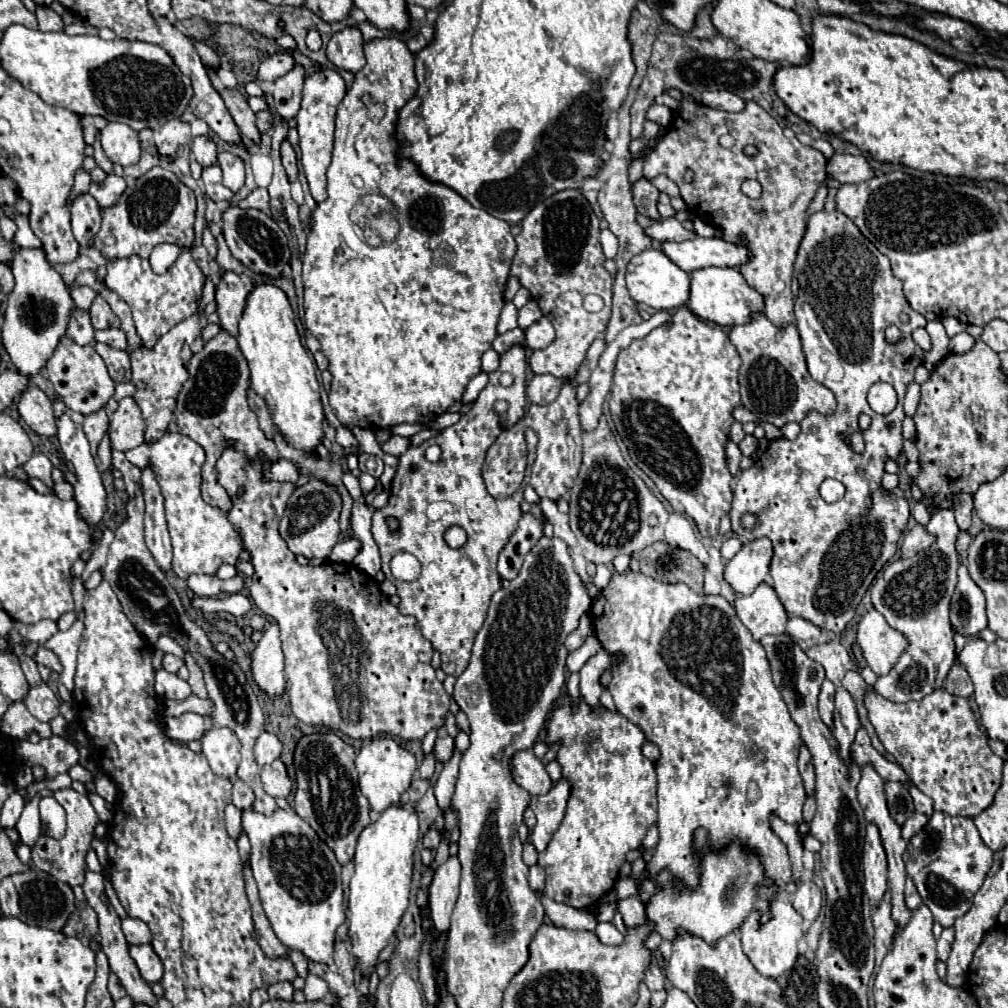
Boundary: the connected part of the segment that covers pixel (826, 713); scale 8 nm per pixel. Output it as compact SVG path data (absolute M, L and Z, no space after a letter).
M825 680L823 688L821 688L821 694L819 694L819 714L821 714L821 720L829 728L833 724L833 696L835 696L835 684Z

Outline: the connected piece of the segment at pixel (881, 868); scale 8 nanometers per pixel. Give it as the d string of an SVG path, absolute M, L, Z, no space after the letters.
M867 824L863 868L865 868L865 890L869 894L871 904L875 906L887 890L887 858L875 824Z

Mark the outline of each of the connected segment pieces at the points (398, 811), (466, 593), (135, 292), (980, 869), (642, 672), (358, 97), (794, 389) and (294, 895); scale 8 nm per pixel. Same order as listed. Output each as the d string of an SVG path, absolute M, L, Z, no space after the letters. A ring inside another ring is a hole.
M391 804L379 816L379 820L371 822L359 836L355 850L355 876L349 884L349 942L351 954L357 960L357 970L363 976L371 976L373 966L377 964L379 952L387 946L389 938L393 938L395 928L401 922L401 916L409 902L411 874L413 874L413 852L419 840L419 818L415 810L405 808L403 804Z
M515 344L501 354L501 364L495 372L489 372L487 386L479 392L475 404L467 414L459 418L457 424L445 428L437 438L425 440L419 446L411 446L401 458L397 474L391 482L389 502L385 508L373 514L373 538L381 550L383 572L397 588L399 612L405 616L415 616L423 636L441 652L441 670L449 676L459 676L471 658L473 640L483 626L489 610L491 596L501 588L501 580L495 572L495 560L507 544L507 536L515 532L515 524L521 516L523 488L505 500L493 498L481 478L481 468L485 462L487 448L497 440L499 414L495 412L495 402L505 400L509 404L505 412L507 424L515 424L525 414L525 382L527 382L527 348L525 344ZM503 372L513 376L511 386L501 386L499 378ZM437 444L443 450L439 462L425 460L425 448ZM431 502L451 502L453 514L431 522L425 514ZM387 518L399 520L399 530L393 532ZM451 526L461 526L467 532L467 542L461 548L451 548L443 534ZM397 552L409 552L421 562L421 576L413 582L395 580L389 562Z
M183 250L181 256L175 260L175 264L161 276L153 274L149 262L139 258L139 256L109 260L107 274L105 274L103 282L123 302L129 304L129 308L133 312L135 328L137 328L137 334L143 340L143 346L153 348L155 342L163 334L167 334L175 324L179 324L181 320L185 320L187 316L197 312L197 306L199 306L199 300L201 300L201 294L203 294L205 274L197 266L191 252Z
M933 812L929 824L909 840L903 860L907 876L911 876L923 904L933 912L935 922L947 928L971 906L975 892L993 864L993 850L981 840L973 820Z
M627 568L625 572L611 576L611 582L607 584L607 588L603 588L599 592L599 596L593 600L591 610L589 610L589 618L591 618L593 634L601 642L605 652L609 652L609 656L613 656L613 654L621 656L621 660L617 660L617 662L611 660L613 662L613 678L609 682L609 692L615 700L615 708L627 720L641 726L647 740L657 744L661 750L661 758L655 764L655 768L657 768L657 798L659 798L659 818L657 818L659 846L653 852L653 860L647 864L647 870L651 872L651 876L655 876L655 872L659 872L659 868L671 868L671 872L679 872L679 876L683 876L683 880L687 880L687 884L695 884L695 852L691 852L691 836L693 836L695 828L703 826L709 830L711 844L715 848L727 846L731 840L739 840L741 844L747 844L751 850L759 852L759 856L763 858L763 866L767 868L767 876L771 876L771 880L775 882L773 888L767 888L767 886L759 888L759 892L763 896L773 896L777 890L795 892L797 886L791 884L791 864L789 864L787 850L783 848L783 842L771 832L771 828L767 824L767 816L771 812L775 812L781 820L787 820L791 824L799 824L799 828L803 828L803 836L807 834L807 824L803 824L803 812L801 812L803 804L805 804L805 792L803 792L801 776L797 770L797 756L799 756L799 748L801 748L799 728L791 720L787 706L783 704L783 698L779 696L779 690L775 688L775 684L771 680L771 670L769 670L763 646L757 640L753 640L751 632L741 624L741 620L735 614L735 608L723 596L699 596L687 584L659 582L655 578L649 578L641 572L633 572L631 568Z
M383 38L383 40L371 40L365 44L365 66L355 74L355 82L353 86L347 90L345 98L341 100L339 108L337 108L337 118L335 118L335 148L333 148L333 160L327 168L327 200L319 202L317 208L313 210L313 224L311 224L311 232L307 236L307 250L303 256L303 284L305 284L305 296L303 296L303 306L305 306L305 326L309 330L309 334L313 334L319 344L321 344L321 352L327 356L329 360L329 372L333 374L331 380L331 392L329 392L329 404L333 408L333 414L337 416L337 420L347 426L359 426L359 428L391 428L395 424L401 422L409 422L409 424L429 424L435 418L439 418L449 406L453 406L455 402L461 400L461 394L467 386L467 382L477 376L481 372L481 356L485 350L491 348L491 342L497 336L497 322L499 322L499 312L505 304L503 300L503 292L505 292L505 284L509 278L509 268L515 256L515 238L511 234L511 226L495 216L491 216L485 210L477 210L473 208L465 198L461 198L453 188L439 184L439 182L431 182L429 178L425 178L417 164L407 160L407 158L399 158L399 144L395 140L395 122L397 122L397 114L399 110L415 96L417 92L417 80L415 80L415 56L409 52L409 48L405 46L403 40L399 38ZM365 194L381 194L385 198L389 198L397 210L399 210L399 226L401 232L397 234L395 242L391 242L391 246L379 246L379 248L371 248L361 237L355 233L354 223L350 220L351 208L359 202L359 198L363 198Z
M755 314L749 324L733 326L729 340L737 348L741 358L741 406L757 414L761 422L769 422L781 428L789 422L801 422L811 410L817 410L825 416L835 412L833 392L815 382L807 370L801 350L801 338L793 324L787 328L775 328L775 324L771 324L763 314Z
M243 810L241 824L251 840L251 870L259 886L265 914L273 932L289 950L299 950L307 960L331 964L334 953L335 932L345 922L341 864L333 850L315 834L315 830L293 810L275 810L271 816L259 816L253 810Z

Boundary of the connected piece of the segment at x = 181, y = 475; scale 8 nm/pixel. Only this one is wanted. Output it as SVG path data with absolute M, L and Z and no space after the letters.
M166 431L158 440L143 442L137 448L127 450L125 456L139 470L151 466L152 462L165 501L165 518L173 544L173 572L179 578L189 578L191 574L215 576L221 564L237 564L241 552L237 530L229 522L227 514L203 502L199 492L205 452L197 442L179 432Z

